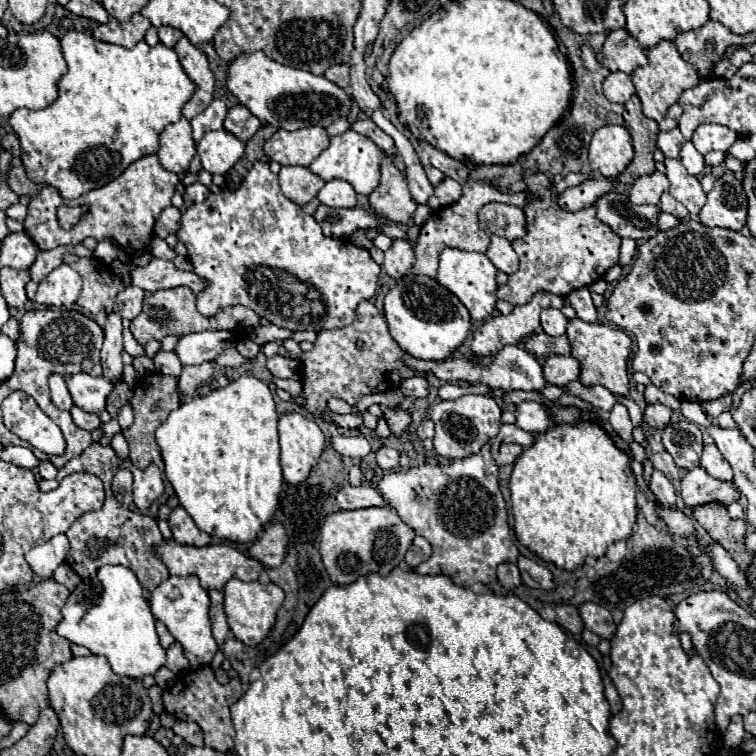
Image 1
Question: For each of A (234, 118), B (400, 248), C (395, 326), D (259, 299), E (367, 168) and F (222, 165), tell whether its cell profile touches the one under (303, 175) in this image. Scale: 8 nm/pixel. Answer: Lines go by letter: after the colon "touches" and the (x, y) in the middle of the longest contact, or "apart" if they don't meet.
A: apart
B: apart
C: apart
D: touches (285, 195)
E: touches (316, 174)
F: apart

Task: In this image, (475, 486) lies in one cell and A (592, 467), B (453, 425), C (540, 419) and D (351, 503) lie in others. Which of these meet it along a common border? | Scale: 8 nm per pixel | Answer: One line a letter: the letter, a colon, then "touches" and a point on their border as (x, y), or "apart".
A: touches (533, 443)
B: touches (477, 452)
C: touches (525, 430)
D: touches (381, 494)

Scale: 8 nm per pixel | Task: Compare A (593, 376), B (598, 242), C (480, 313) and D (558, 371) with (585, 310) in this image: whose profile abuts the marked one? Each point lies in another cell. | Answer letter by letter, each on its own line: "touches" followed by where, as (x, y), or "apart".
A: touches (585, 321)
B: touches (576, 289)
C: apart
D: apart

